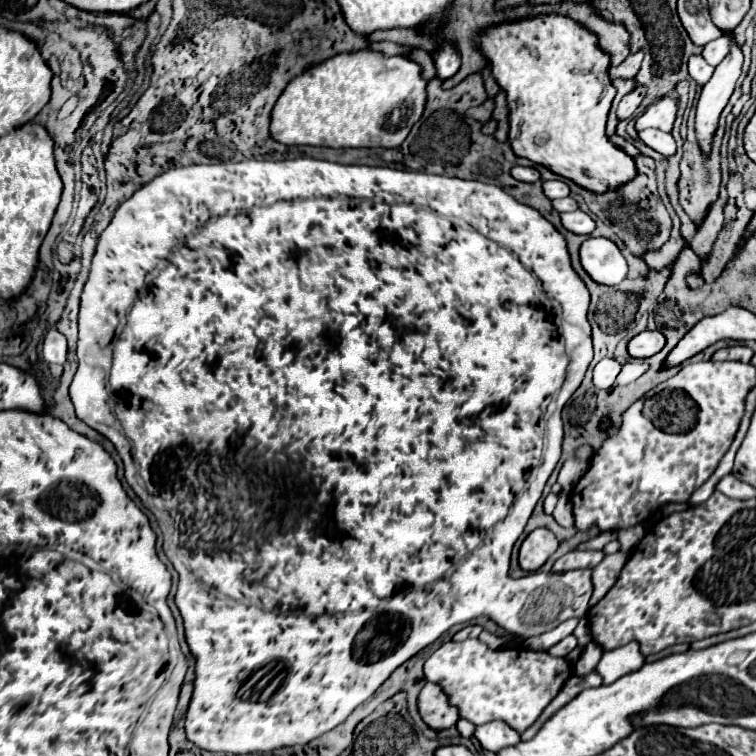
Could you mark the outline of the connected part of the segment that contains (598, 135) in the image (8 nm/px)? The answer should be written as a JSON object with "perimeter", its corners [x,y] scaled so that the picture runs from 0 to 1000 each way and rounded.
{"perimeter":[[[725,17],[648,33],[646,38],[635,38],[632,46],[635,49],[630,49],[630,62],[648,83],[651,99],[659,107],[661,118],[672,123],[672,184],[685,208],[696,208],[706,216],[714,216],[786,255],[815,247],[839,234],[839,210],[828,205],[820,194],[807,189],[799,176],[804,147],[815,128],[815,118],[804,99],[807,73],[796,67],[796,62],[791,60],[791,49],[783,41],[778,41],[772,33],[749,20]]]}

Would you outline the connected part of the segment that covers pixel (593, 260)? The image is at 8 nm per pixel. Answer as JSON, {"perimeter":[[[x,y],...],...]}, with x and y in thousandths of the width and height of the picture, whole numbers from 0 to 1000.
{"perimeter":[[[775,316],[767,327],[767,345],[775,361],[796,377],[817,377],[831,364],[831,348],[807,316]]]}

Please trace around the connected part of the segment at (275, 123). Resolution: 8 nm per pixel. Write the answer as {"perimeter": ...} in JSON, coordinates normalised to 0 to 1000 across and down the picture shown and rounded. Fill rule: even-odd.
{"perimeter":[[[479,65],[479,67],[468,67],[468,70],[450,70],[444,75],[437,75],[431,81],[423,83],[413,83],[407,86],[407,91],[389,102],[376,123],[370,126],[362,147],[360,147],[360,163],[357,163],[357,176],[365,187],[376,189],[376,192],[426,192],[426,194],[526,194],[542,176],[542,171],[548,168],[548,163],[558,155],[563,139],[563,107],[558,104],[558,89],[553,83],[548,83],[540,75],[511,75],[508,70],[492,67],[492,65]]]}

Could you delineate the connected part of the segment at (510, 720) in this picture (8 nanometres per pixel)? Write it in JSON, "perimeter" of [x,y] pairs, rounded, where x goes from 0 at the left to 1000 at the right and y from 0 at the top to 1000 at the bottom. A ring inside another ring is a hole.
{"perimeter":[[[616,845],[611,851],[593,848],[574,861],[561,877],[561,896],[585,909],[593,930],[608,940],[611,951],[630,962],[664,951],[690,970],[757,896],[757,877],[735,872],[722,861],[696,856],[648,858],[632,845]]]}

